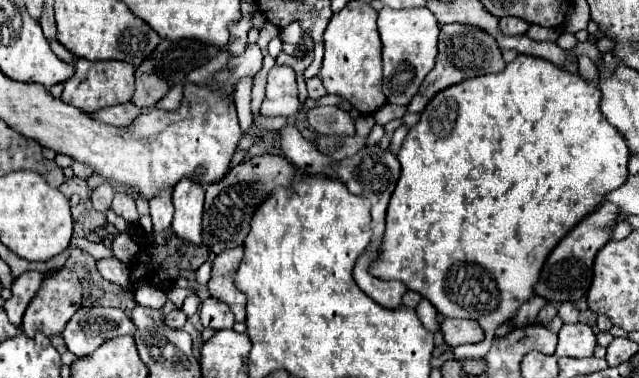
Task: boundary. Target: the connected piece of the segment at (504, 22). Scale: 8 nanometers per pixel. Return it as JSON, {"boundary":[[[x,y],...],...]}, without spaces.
{"boundary":[[[504,16],[500,18],[500,30],[508,36],[518,36],[518,34],[524,34],[528,30],[528,22],[522,20],[522,18],[516,18],[516,16]]]}

